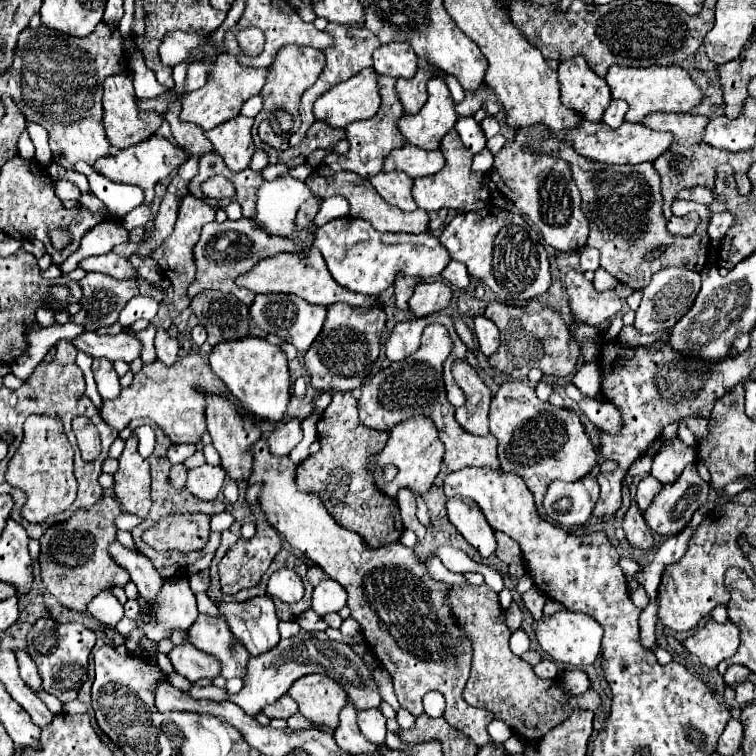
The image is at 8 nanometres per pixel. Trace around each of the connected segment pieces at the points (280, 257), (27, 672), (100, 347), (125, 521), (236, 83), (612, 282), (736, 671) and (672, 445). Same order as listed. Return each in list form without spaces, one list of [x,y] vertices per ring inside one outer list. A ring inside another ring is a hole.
[[[317,248],[309,250],[309,258],[299,258],[295,254],[277,254],[277,256],[263,258],[249,270],[249,274],[237,276],[235,284],[249,288],[255,294],[297,294],[303,300],[307,300],[309,304],[323,304],[323,306],[329,306],[335,302],[345,302],[349,306],[371,308],[371,306],[379,304],[375,296],[355,294],[355,292],[339,286],[333,280],[333,276],[329,274],[327,264],[325,264],[325,260]]]
[[[18,650],[15,652],[15,656],[19,665],[19,674],[23,678],[23,682],[31,688],[31,690],[39,690],[41,688],[41,676],[35,668],[35,663],[29,656],[26,650]]]
[[[83,332],[83,336],[77,336],[71,340],[71,344],[79,350],[89,354],[91,358],[107,358],[111,362],[123,360],[133,362],[141,354],[141,342],[125,332],[117,336],[105,336],[97,332]]]
[[[123,512],[123,514],[119,514],[117,518],[115,518],[115,526],[119,528],[119,530],[131,530],[133,526],[137,526],[141,522],[141,518],[129,518],[129,514],[127,512]]]
[[[219,54],[213,62],[213,68],[207,76],[207,84],[195,92],[183,94],[181,98],[181,120],[199,124],[205,130],[215,128],[217,124],[223,124],[239,114],[245,100],[257,96],[265,84],[267,68],[241,68],[235,56],[231,54]]]
[[[599,266],[599,268],[595,270],[593,286],[595,286],[595,290],[603,292],[603,290],[609,290],[609,288],[615,288],[615,286],[617,286],[617,280],[615,280],[609,272],[605,272],[605,270]]]
[[[729,666],[727,672],[723,674],[723,680],[727,686],[735,686],[737,682],[745,680],[749,676],[749,670],[745,666]]]
[[[677,438],[673,442],[669,442],[669,446],[665,446],[653,462],[653,470],[651,474],[661,482],[661,484],[673,484],[683,468],[687,464],[693,464],[697,460],[697,448],[687,448],[685,444],[681,444]]]

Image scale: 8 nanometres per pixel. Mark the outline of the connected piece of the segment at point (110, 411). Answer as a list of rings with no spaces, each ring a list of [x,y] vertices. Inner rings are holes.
[[[191,352],[187,356],[177,358],[175,364],[165,366],[161,360],[155,360],[151,364],[143,364],[143,368],[135,374],[131,386],[123,388],[119,398],[115,400],[103,400],[101,404],[101,418],[117,430],[123,430],[133,418],[151,418],[169,440],[175,444],[179,442],[199,442],[201,434],[207,430],[205,424],[205,398],[201,392],[195,390],[195,386],[201,386],[207,392],[223,392],[229,396],[237,406],[239,402],[229,394],[225,384],[211,372],[207,360],[203,360],[197,352]],[[215,380],[215,382],[209,382]]]

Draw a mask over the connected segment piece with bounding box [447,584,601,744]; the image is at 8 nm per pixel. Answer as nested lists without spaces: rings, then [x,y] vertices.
[[[457,584],[449,586],[447,604],[451,604],[453,616],[463,628],[465,636],[473,644],[471,658],[471,676],[465,684],[463,698],[469,706],[485,708],[493,712],[495,718],[507,722],[513,732],[523,736],[529,742],[537,742],[543,738],[553,726],[561,724],[573,710],[597,710],[601,698],[595,690],[587,690],[581,696],[569,696],[561,690],[557,680],[541,680],[533,674],[533,668],[515,656],[509,650],[509,628],[505,626],[505,612],[499,606],[497,592],[489,586],[469,586]]]

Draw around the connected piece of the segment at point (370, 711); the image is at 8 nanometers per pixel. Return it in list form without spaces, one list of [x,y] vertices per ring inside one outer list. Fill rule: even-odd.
[[[367,708],[367,710],[361,710],[357,714],[357,724],[361,728],[361,734],[373,742],[373,744],[381,744],[385,740],[385,716],[379,712],[379,708]]]

